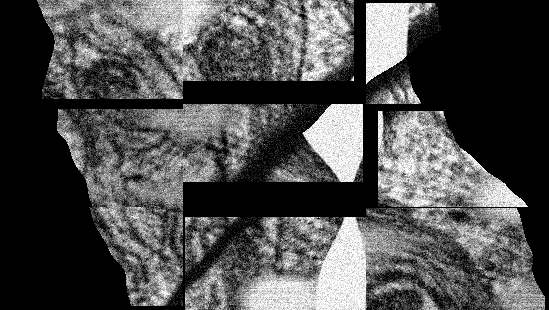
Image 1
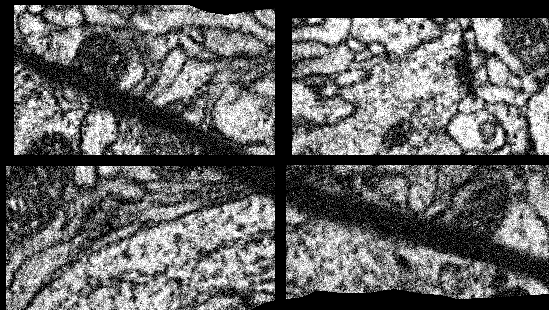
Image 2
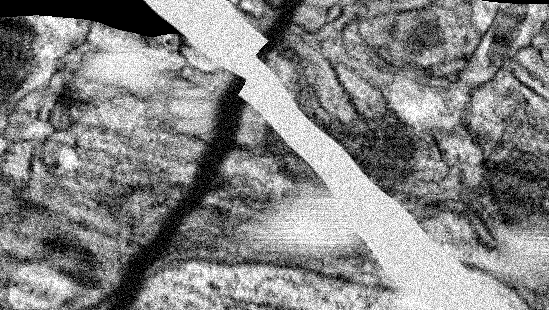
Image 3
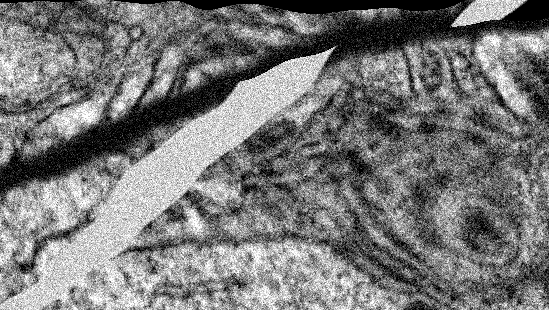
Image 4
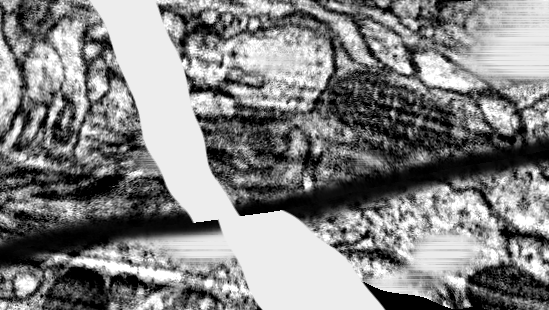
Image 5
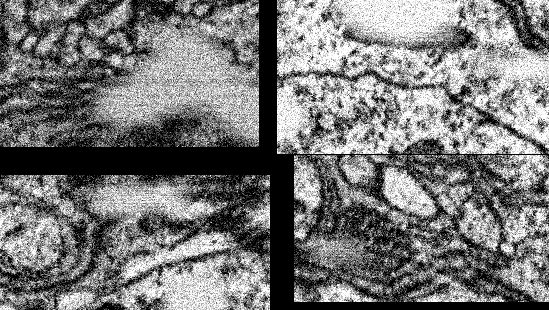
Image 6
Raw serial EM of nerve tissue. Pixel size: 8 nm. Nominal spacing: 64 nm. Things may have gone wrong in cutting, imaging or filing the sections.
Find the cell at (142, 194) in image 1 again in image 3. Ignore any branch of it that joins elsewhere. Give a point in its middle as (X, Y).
(348, 14)

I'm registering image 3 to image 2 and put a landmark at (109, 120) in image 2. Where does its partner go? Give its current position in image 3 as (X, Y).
(452, 150)

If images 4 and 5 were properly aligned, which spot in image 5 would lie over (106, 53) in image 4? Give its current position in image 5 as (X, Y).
(425, 22)

